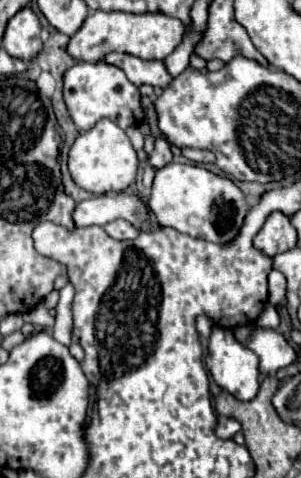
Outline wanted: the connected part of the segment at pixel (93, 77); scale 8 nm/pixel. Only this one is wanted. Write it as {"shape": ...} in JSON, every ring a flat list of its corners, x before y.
{"shape":[[80,61,72,69,68,69,64,73,64,101,68,105,72,121,80,131,92,129,104,117,114,121,120,129,128,129,144,121,138,87,126,79,122,69,108,63]]}

